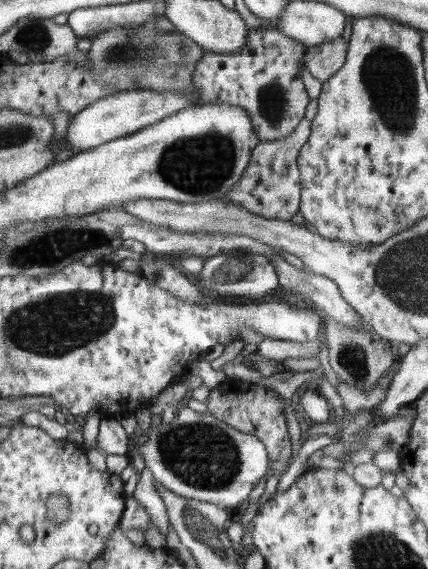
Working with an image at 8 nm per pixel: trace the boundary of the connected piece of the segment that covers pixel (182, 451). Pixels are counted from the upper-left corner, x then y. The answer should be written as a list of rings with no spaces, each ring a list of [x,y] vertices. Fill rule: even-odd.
[[[180,406],[171,422],[147,431],[149,439],[135,448],[131,456],[137,450],[142,452],[155,482],[184,498],[233,508],[249,499],[249,492],[268,472],[270,459],[265,443],[210,412],[199,413],[188,406]]]

